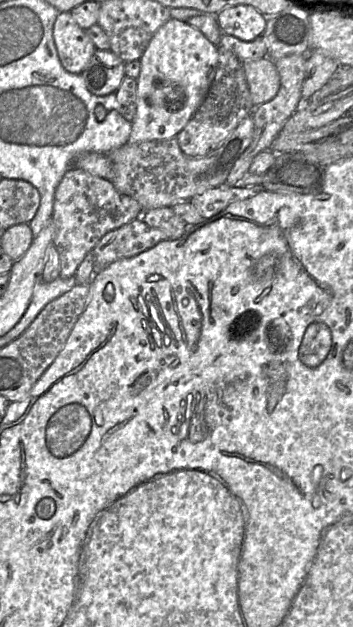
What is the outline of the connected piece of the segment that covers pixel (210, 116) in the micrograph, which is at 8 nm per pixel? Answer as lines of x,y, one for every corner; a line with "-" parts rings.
222,46
218,49
218,65
213,82
202,104
186,126
175,137
182,152
191,158
201,158
219,147
239,123
252,115
252,103
243,62

